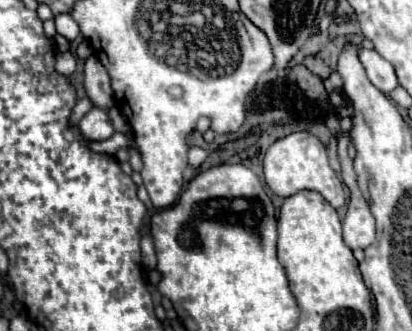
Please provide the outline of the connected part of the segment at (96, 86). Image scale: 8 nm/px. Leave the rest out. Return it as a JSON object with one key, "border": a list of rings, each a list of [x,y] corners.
{"border":[[[93,55],[85,61],[85,89],[87,89],[87,97],[97,107],[101,107],[101,109],[113,107],[115,101],[113,101],[109,75],[107,75],[105,67]]]}

